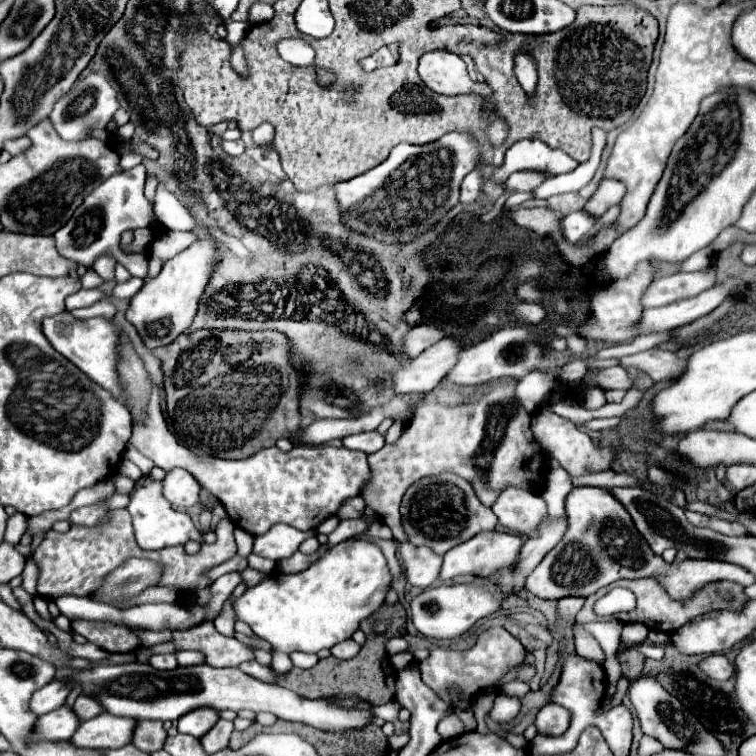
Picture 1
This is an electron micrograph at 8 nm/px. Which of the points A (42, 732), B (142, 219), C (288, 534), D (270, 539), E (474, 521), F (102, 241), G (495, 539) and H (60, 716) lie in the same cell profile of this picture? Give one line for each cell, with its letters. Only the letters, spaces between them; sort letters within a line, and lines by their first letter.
A H
B F
C D
E
G

